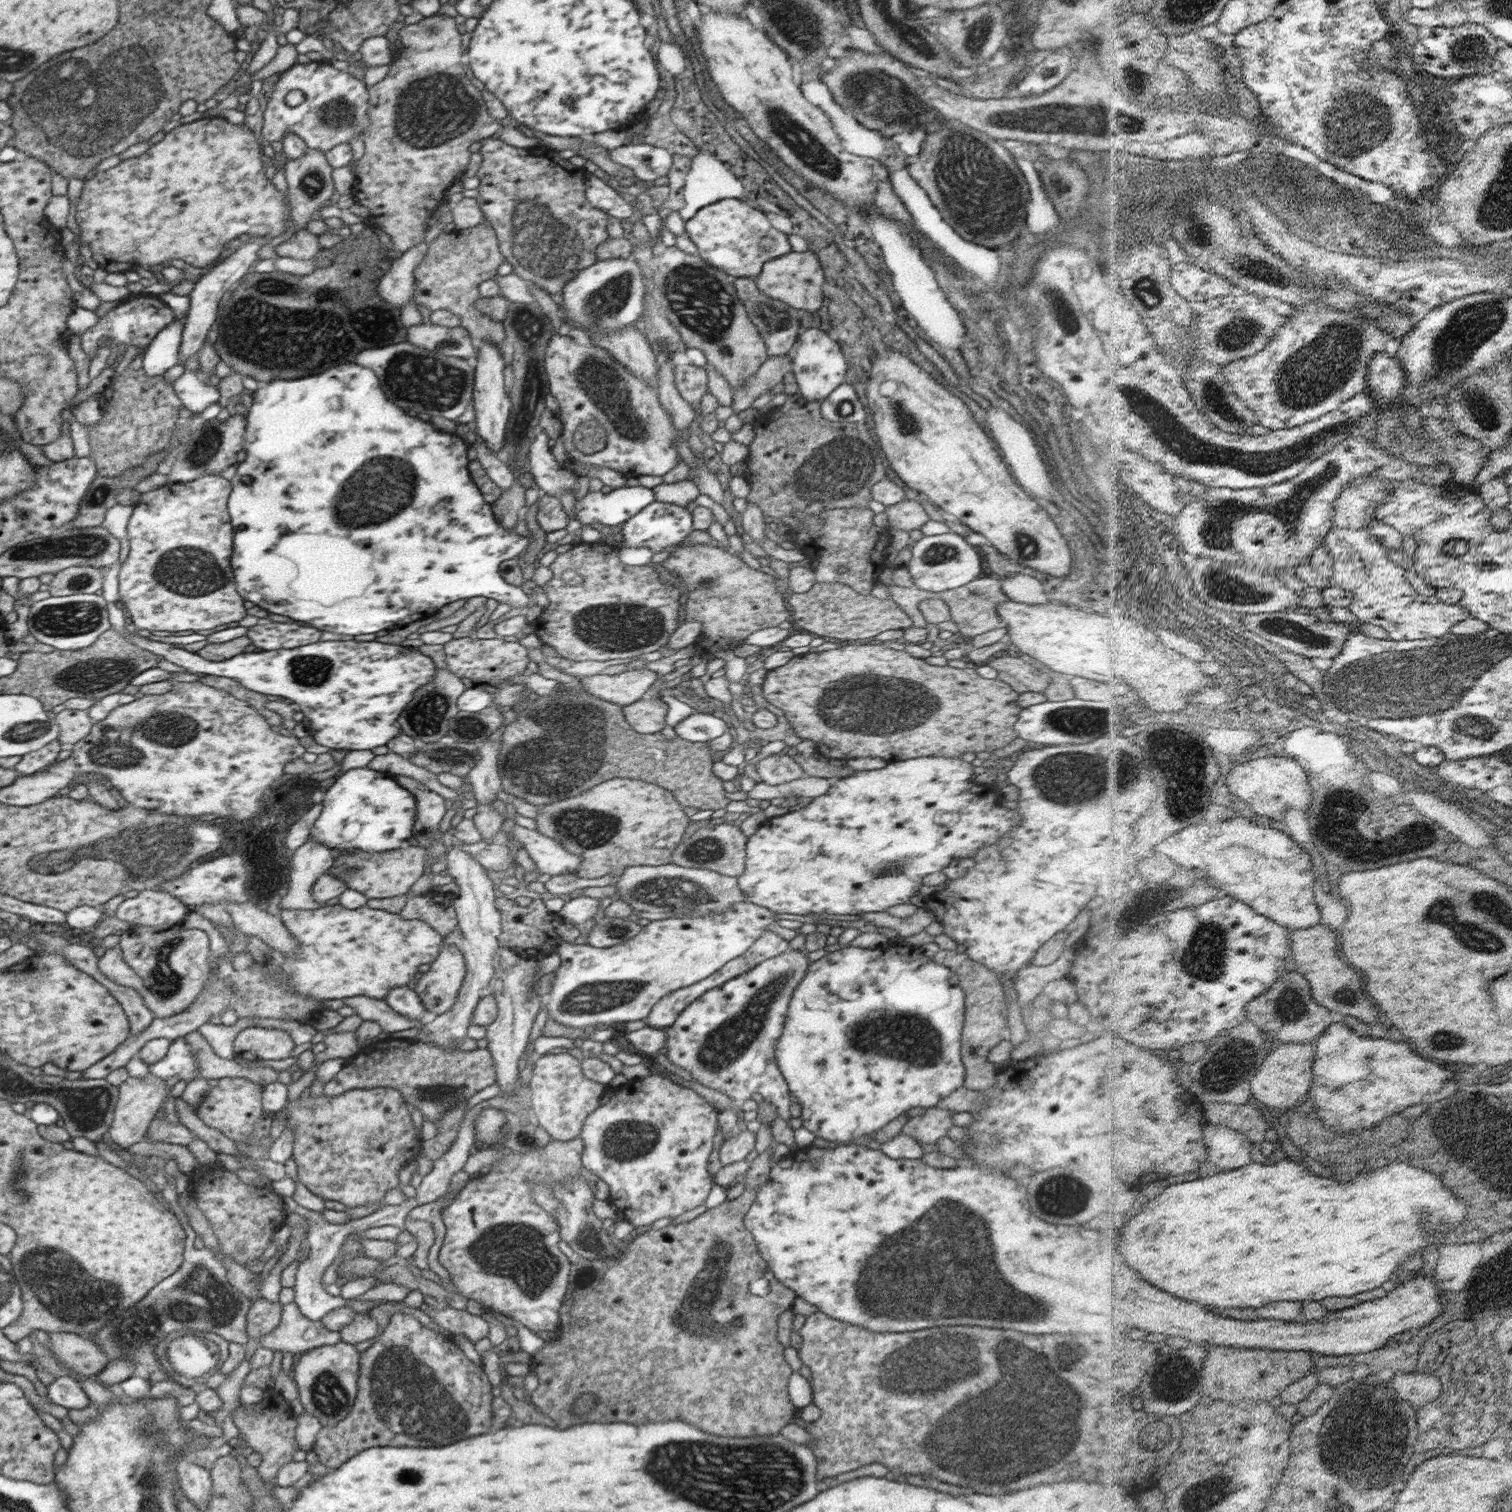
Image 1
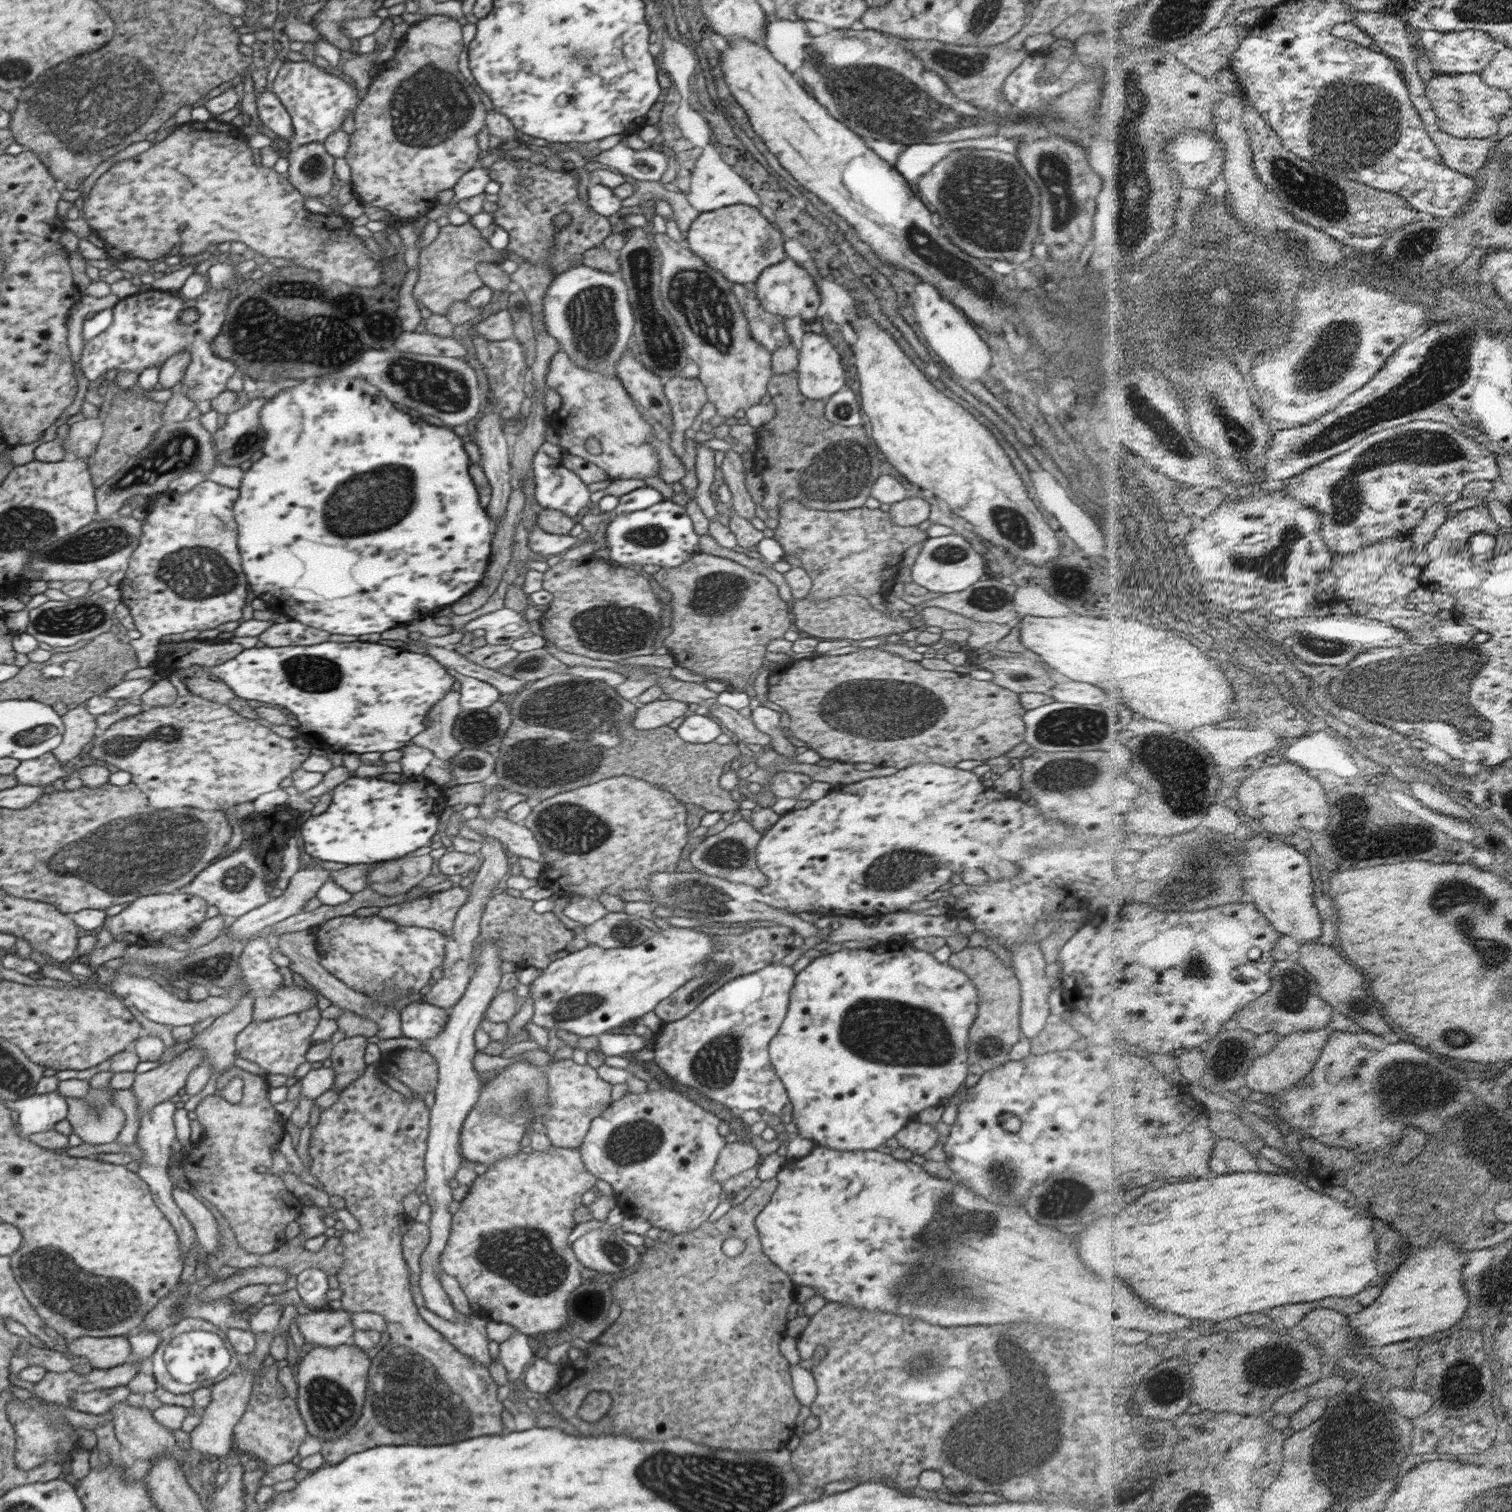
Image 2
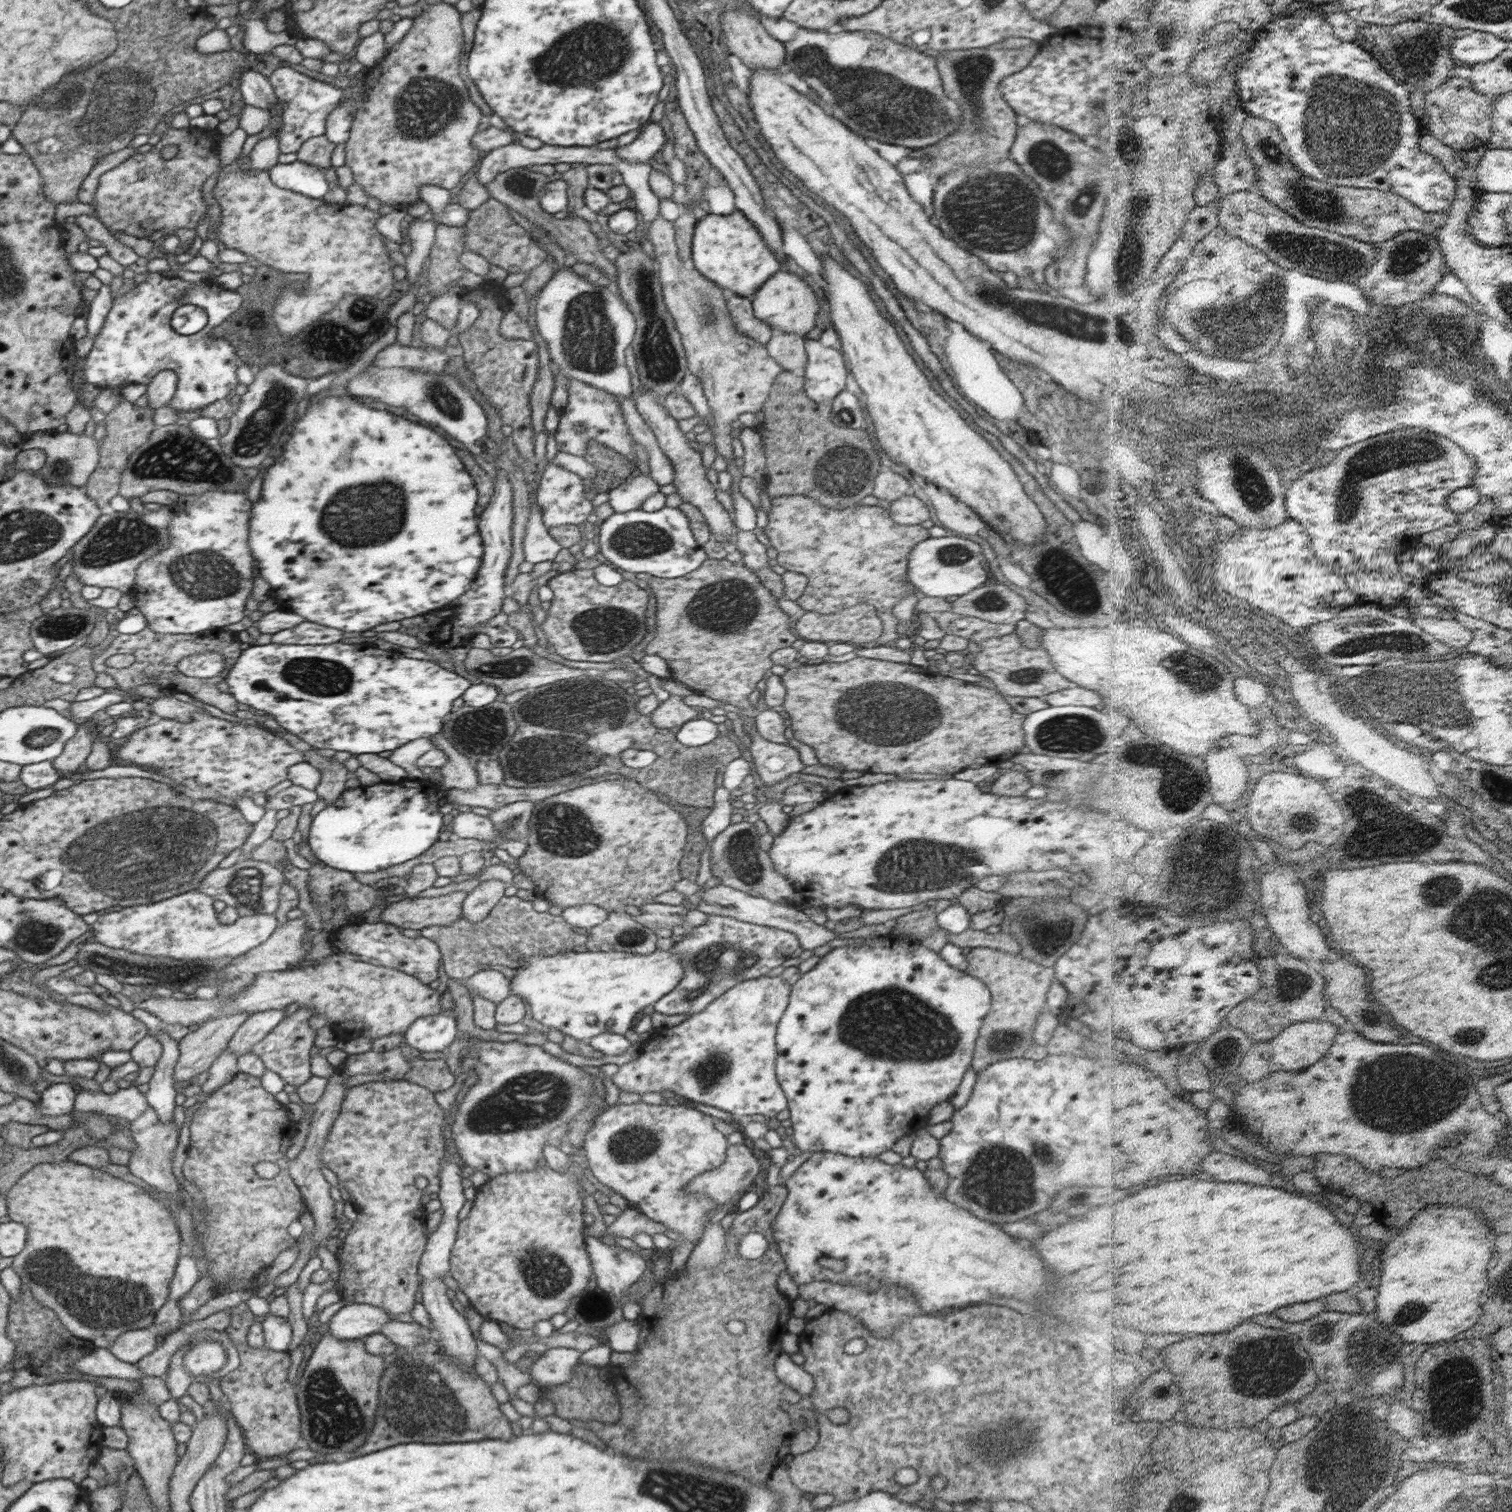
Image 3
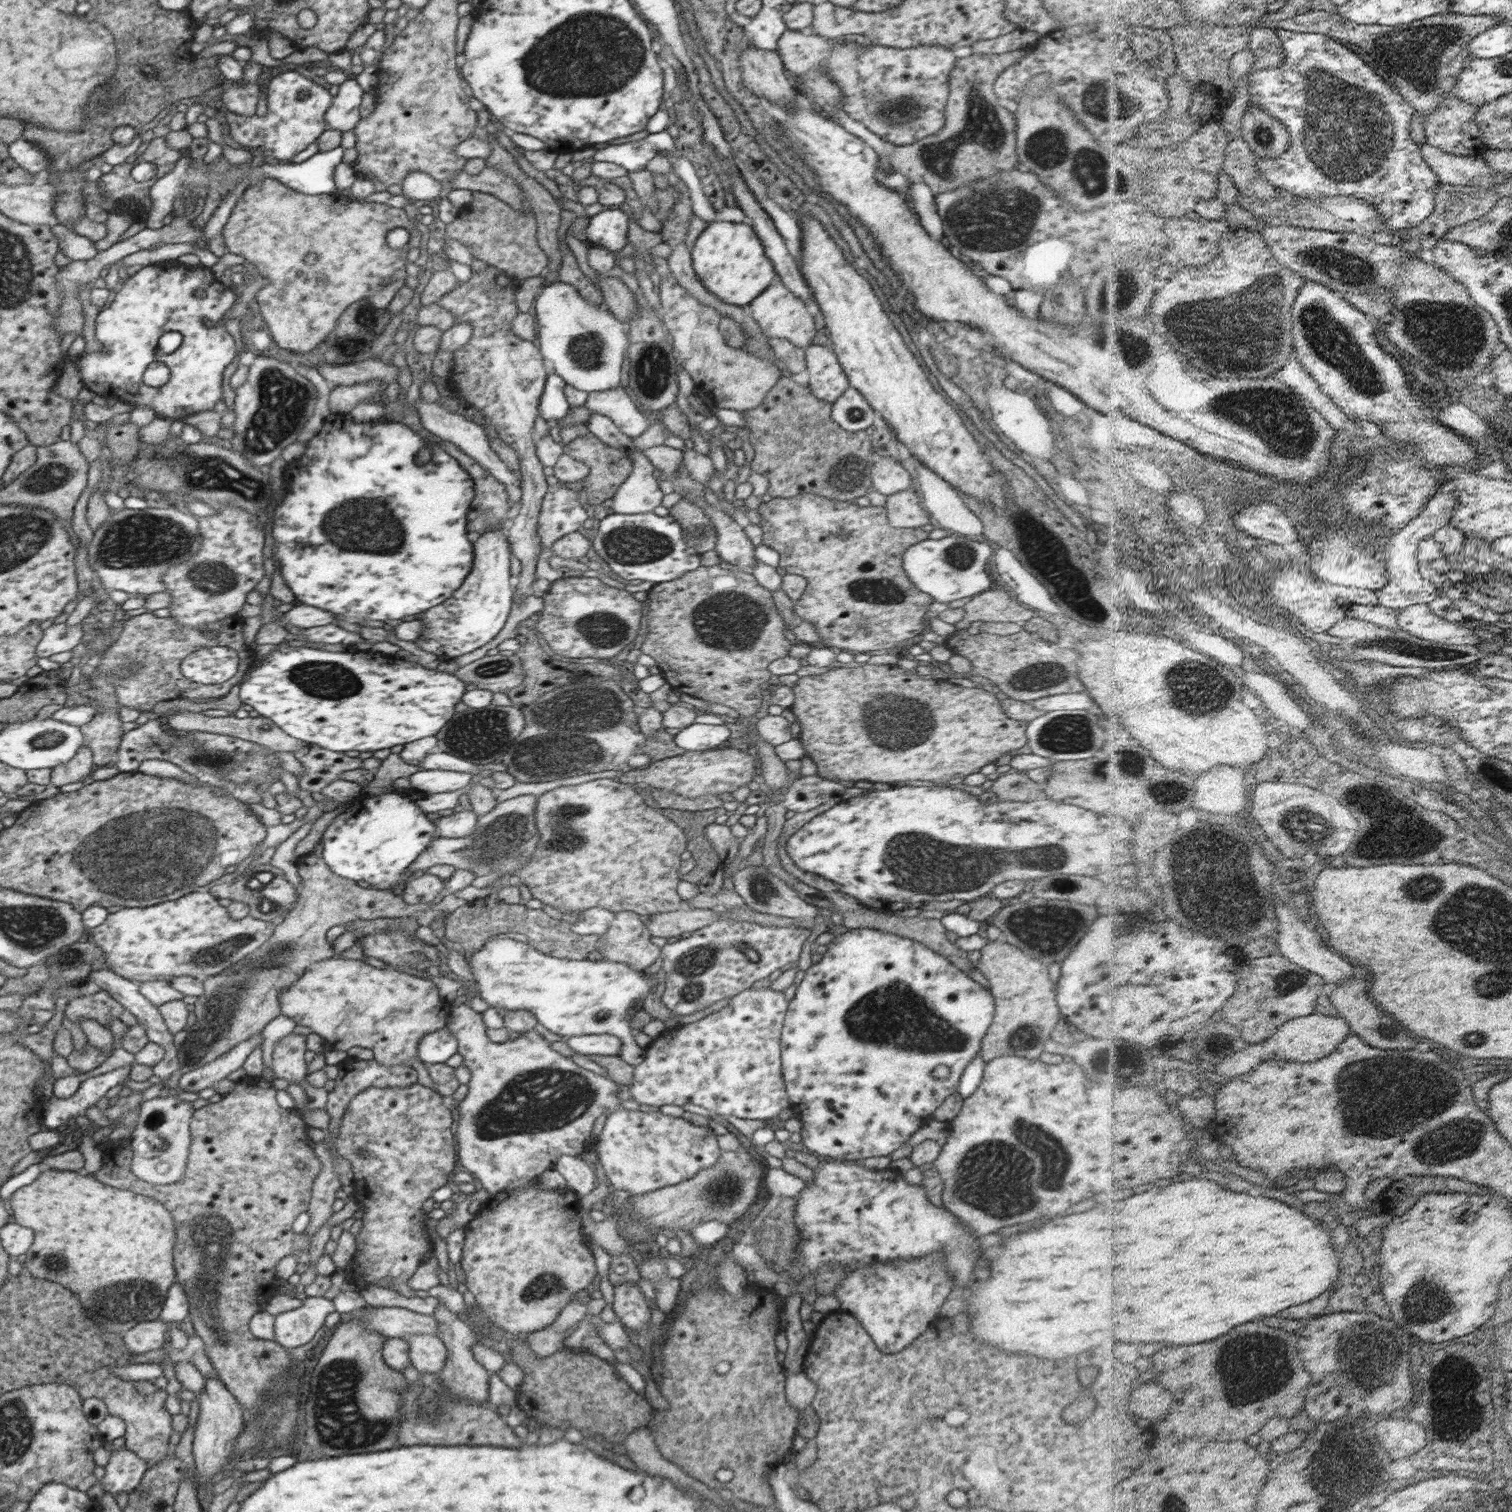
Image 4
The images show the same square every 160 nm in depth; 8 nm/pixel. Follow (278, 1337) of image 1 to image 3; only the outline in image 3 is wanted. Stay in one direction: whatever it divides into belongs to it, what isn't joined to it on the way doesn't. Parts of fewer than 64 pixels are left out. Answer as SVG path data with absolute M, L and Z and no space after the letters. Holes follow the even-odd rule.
M346 1304L322 1327L324 1334L340 1340L363 1339L382 1331L391 1316L380 1307L369 1304Z

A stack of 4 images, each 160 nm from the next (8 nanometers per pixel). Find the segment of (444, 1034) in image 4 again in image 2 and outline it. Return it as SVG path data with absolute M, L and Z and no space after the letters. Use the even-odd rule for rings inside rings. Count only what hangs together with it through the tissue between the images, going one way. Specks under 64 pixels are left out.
M414 1001L400 1011L402 1034L419 1041L434 1038L444 1030L449 1013L448 1009Z

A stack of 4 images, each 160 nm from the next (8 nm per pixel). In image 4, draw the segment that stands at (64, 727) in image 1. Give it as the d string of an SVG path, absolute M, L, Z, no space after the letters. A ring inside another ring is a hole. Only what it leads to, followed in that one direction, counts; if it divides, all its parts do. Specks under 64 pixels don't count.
M84 745L69 762L51 769L51 785L60 789L67 784L87 782L95 769L93 753Z

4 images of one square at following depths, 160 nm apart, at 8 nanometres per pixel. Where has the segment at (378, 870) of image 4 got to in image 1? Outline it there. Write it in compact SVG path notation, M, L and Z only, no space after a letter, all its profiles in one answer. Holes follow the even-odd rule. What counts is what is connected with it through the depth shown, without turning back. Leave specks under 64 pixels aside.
M367 767L342 772L326 790L320 816L309 828L309 838L328 849L358 849L374 854L396 850L413 837L417 803L412 794L390 777Z

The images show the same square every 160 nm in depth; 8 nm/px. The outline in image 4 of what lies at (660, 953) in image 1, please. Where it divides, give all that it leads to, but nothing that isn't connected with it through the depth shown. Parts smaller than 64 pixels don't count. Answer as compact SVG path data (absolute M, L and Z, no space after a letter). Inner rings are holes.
M510 934L492 937L469 962L470 972L478 985L480 999L491 1008L507 1011L530 1011L544 1028L562 1037L586 1034L612 1034L623 1042L620 1057L628 1064L640 1064L645 1049L636 1046L635 1033L628 1019L631 1008L646 1000L657 982L629 964L604 958L582 961L559 959L515 940Z

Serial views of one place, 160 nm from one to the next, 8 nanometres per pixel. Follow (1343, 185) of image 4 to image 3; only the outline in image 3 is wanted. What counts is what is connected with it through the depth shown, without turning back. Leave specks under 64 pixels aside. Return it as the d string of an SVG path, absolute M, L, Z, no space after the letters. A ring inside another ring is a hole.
M1315 7L1310 15L1306 17L1296 17L1285 14L1272 19L1264 27L1260 28L1252 42L1251 57L1247 63L1237 72L1238 90L1242 99L1241 106L1254 116L1270 119L1279 126L1282 134L1287 140L1291 150L1291 157L1294 164L1308 176L1316 180L1326 180L1334 184L1344 186L1357 186L1358 188L1378 188L1383 191L1391 191L1400 196L1405 196L1414 201L1414 204L1423 208L1430 214L1437 212L1452 212L1453 204L1457 200L1458 179L1453 177L1447 166L1433 153L1426 152L1422 147L1422 142L1427 131L1425 124L1416 117L1412 110L1412 100L1410 100L1410 90L1399 81L1386 67L1385 61L1381 57L1376 57L1372 48L1364 42L1346 42L1335 35L1334 25L1328 20L1327 14L1323 13L1319 7Z

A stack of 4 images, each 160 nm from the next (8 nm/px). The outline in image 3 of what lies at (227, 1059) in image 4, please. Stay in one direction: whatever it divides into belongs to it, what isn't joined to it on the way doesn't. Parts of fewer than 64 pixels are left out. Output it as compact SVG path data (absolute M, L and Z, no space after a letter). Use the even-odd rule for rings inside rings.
M278 1009L252 1013L234 1033L229 1050L238 1057L250 1053L257 1042L260 1042L275 1026L282 1022L285 1011L286 1009Z

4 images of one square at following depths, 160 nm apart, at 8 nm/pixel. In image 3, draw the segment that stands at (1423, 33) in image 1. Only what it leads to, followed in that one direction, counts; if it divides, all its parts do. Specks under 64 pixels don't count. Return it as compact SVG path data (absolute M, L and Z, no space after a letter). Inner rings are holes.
M1475 31L1470 35L1456 39L1452 52L1458 65L1472 66L1496 60L1503 52L1509 50L1510 40L1502 40L1491 32Z

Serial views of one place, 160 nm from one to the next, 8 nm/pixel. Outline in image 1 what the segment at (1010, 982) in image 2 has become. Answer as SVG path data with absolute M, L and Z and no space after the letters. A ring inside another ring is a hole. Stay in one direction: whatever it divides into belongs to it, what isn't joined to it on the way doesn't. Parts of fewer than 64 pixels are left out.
M942 949L932 958L934 962L947 966L959 976L959 985L965 992L967 1012L961 1036L961 1055L964 1056L964 1048L968 1048L968 1054L988 1056L990 1050L1002 1042L1002 1038L1008 1037L1009 1032L1006 1024L1004 989L998 974L982 963L976 963L966 953L955 950Z

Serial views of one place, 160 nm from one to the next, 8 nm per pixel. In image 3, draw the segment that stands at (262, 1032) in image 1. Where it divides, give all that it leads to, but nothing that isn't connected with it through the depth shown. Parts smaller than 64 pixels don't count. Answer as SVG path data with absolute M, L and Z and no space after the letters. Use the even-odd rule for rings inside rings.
M300 1007L290 1016L285 1016L278 1026L275 1026L260 1042L252 1047L250 1053L257 1054L265 1064L265 1068L276 1072L285 1084L298 1087L315 1073L311 1064L310 1050L314 1046L317 1031L308 1025L308 1020L314 1015L316 1016L315 1009Z

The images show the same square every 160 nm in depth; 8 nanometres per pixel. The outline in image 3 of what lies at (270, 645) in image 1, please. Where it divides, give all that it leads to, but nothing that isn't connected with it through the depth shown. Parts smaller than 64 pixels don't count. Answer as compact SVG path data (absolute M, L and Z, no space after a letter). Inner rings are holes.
M304 624L292 626L272 635L274 644L301 644L301 645L327 645L340 641L344 632L334 628L322 628L320 624Z

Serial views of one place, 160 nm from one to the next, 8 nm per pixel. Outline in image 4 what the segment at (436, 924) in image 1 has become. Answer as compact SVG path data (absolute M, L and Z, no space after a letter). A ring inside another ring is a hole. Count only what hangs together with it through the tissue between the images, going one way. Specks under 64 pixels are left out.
M320 842L308 855L300 858L298 873L301 878L301 886L298 891L298 899L291 911L287 912L285 919L275 926L275 932L265 942L264 947L254 950L246 955L240 962L236 962L220 975L205 978L205 994L196 1002L192 1009L191 1021L184 1030L177 1032L173 1038L173 1044L177 1049L179 1061L185 1070L204 1066L218 1057L226 1054L231 1048L238 1046L243 1040L263 1031L263 1028L277 1016L281 1015L280 1004L278 1004L278 993L283 988L292 986L305 971L310 963L326 960L334 955L332 945L326 941L326 932L334 926L345 925L347 922L362 920L374 920L374 918L402 918L402 916L416 918L420 927L429 926L435 918L446 916L467 904L467 901L458 898L453 893L447 892L441 902L434 904L408 904L401 896L394 895L390 890L376 890L363 888L356 881L342 878L333 874L325 861L322 859L322 846Z

